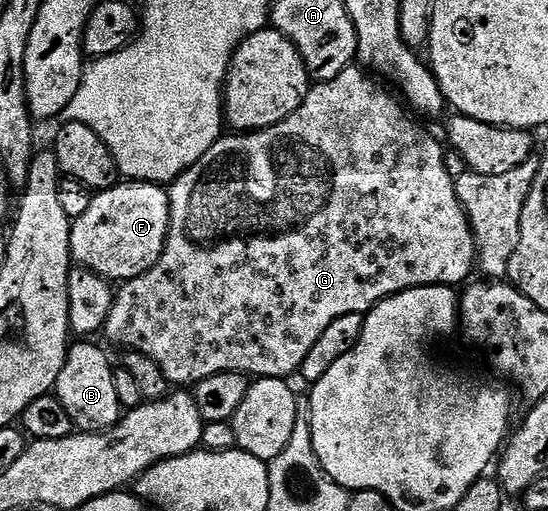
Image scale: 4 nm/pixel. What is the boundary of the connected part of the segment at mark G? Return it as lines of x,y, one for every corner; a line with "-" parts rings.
354,64
343,68
343,72
339,72
339,76
335,76
335,80
327,80
326,82
318,82
310,85
303,104
299,108
295,108
295,112
291,112
291,116
287,116
287,120
283,120
271,128
250,130
248,132
229,132
218,138
217,143
211,148
207,148
207,152
203,152
203,156
194,166
187,168
187,172
180,174
168,187
169,235
165,241
163,256
146,274
138,278
132,278
131,281
124,283
124,285
116,291
113,307
105,321
104,337
109,337
115,345
121,346
120,348
134,350
143,356
149,356
155,364
159,364
159,368
163,372
165,379
167,379
170,384
176,384
181,388
192,387
196,383
207,380
207,376
215,376
223,372
235,372
236,374
256,376
257,378
288,379
290,377
289,374
296,375
298,371
300,371
303,360
307,360
307,352
311,352
311,347
314,346
315,340
319,340
319,336
323,336
323,332
326,328
335,320
339,320
339,316
351,316
352,314
364,316
368,314
373,307
378,306
383,299
390,298
393,294
398,294
411,288
419,288
420,286
456,287
458,285
457,282
462,281
461,283
464,283
466,281
464,278
467,277
469,273
474,273
475,270
477,241
473,238
473,230
469,226
469,218
466,216
463,204
457,195
457,183
451,176
447,176
447,168
445,167
446,147
444,145
440,146
440,144
416,122
418,119
414,117
400,101
397,103
384,88
386,89
376,77
370,76
360,65

